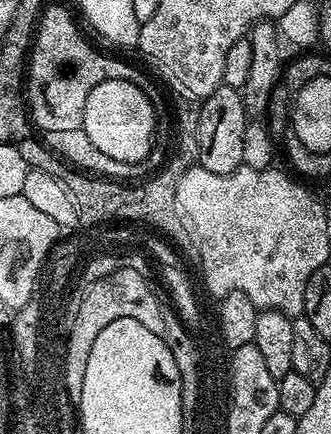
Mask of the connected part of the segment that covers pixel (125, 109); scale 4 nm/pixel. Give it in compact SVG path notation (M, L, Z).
M126 79L104 80L95 86L95 90L91 90L91 94L87 94L83 127L87 138L91 138L91 142L95 142L95 146L107 154L107 158L132 164L149 159L158 131L157 115L144 87Z

